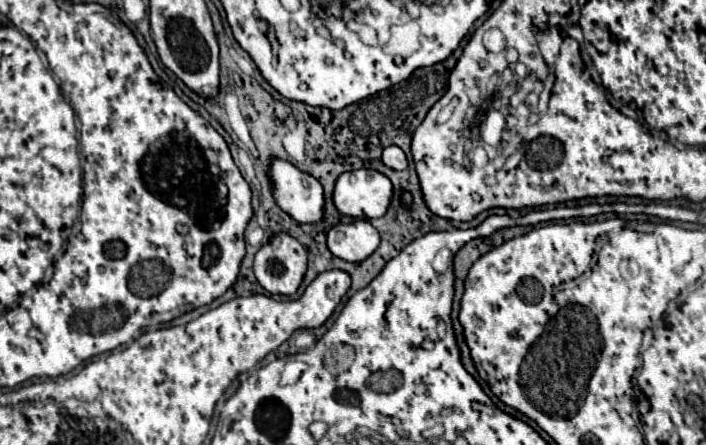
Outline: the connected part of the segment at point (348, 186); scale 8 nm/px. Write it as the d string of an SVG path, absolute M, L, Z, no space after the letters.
M378 170L344 172L334 188L336 208L352 218L382 218L392 202L394 186Z

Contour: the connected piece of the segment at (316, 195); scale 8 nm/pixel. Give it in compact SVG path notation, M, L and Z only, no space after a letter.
M274 160L270 166L274 198L278 206L296 222L314 224L324 216L324 188L306 172L286 160Z

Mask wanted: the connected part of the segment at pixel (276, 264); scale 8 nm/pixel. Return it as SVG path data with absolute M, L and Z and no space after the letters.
M288 234L272 236L254 258L254 274L270 294L292 296L306 274L306 248Z

